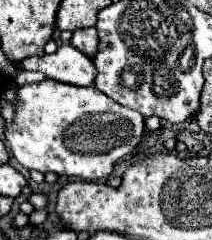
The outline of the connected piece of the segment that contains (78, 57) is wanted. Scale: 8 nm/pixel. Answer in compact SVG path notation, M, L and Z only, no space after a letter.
M71 44L59 46L55 54L25 58L19 66L23 70L39 70L51 80L73 86L91 86L95 80L95 66L91 58Z

